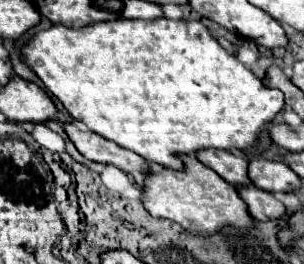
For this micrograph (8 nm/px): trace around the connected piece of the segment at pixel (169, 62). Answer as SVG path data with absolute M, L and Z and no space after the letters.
M163 17L155 23L121 19L95 23L85 29L53 25L25 45L23 59L77 121L119 147L175 171L185 169L181 155L195 155L199 149L241 151L253 147L259 141L259 129L285 109L283 93L265 87L259 77L237 61L235 55L229 55L197 21L171 21Z

